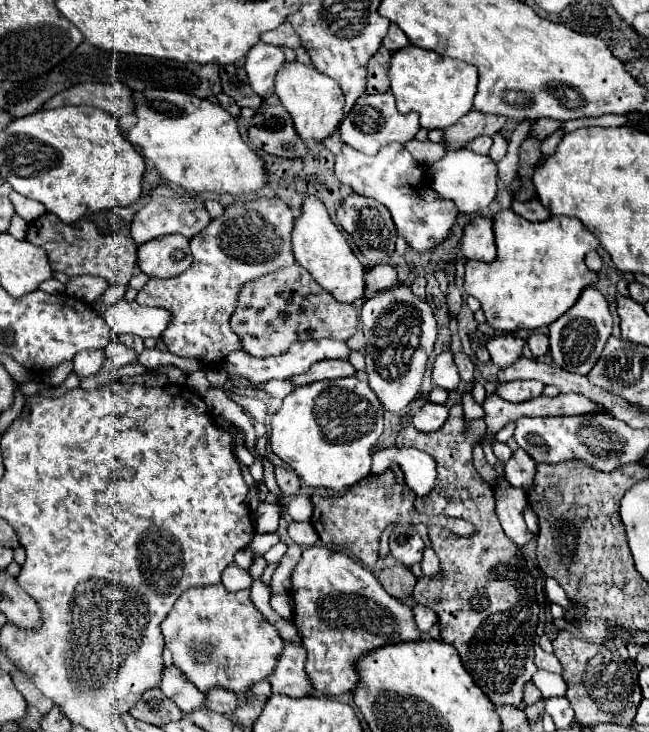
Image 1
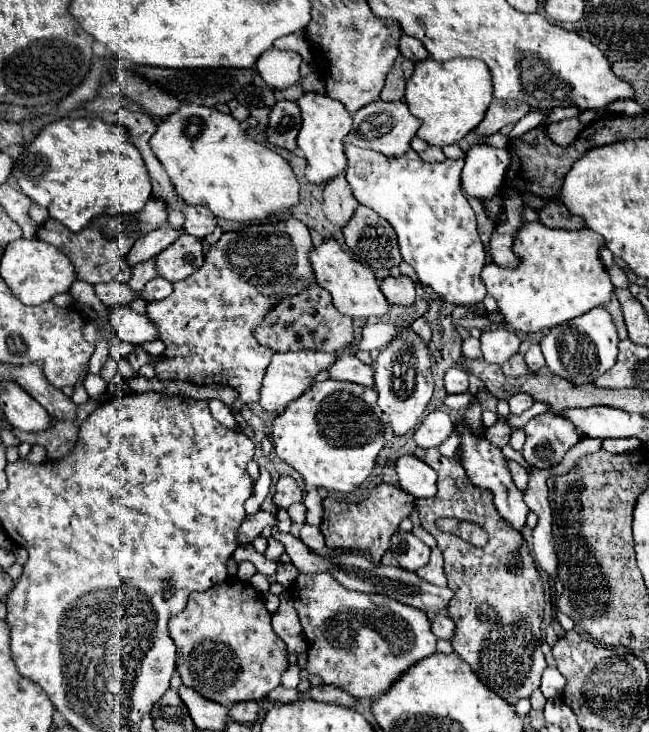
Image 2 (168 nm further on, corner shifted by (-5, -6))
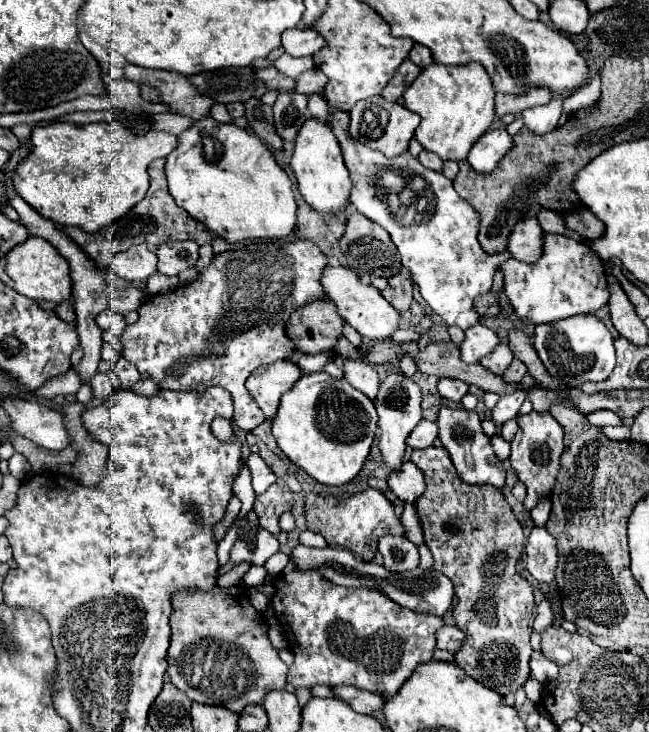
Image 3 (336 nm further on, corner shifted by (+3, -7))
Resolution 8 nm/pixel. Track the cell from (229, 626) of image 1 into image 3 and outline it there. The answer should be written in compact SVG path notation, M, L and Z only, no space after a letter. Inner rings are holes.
M214 586L210 592L180 590L172 596L172 608L168 674L172 684L190 700L242 712L246 704L262 704L270 690L286 686L288 666L272 648L268 624L252 608L246 588Z

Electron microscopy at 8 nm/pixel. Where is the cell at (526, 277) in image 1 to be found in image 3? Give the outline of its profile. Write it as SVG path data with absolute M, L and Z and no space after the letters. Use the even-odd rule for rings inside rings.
M542 234L542 258L534 264L506 260L498 266L504 274L504 294L520 320L550 324L576 314L594 314L608 302L608 284L602 260L582 242L564 234Z

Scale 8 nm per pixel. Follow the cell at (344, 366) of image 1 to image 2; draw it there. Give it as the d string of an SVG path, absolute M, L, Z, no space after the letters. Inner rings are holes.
M340 357L330 367L330 377L338 381L350 381L364 387L374 387L374 367L364 365L358 357Z

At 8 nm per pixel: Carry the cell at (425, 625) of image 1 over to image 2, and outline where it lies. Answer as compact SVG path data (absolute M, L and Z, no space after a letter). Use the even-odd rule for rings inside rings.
M438 613L434 619L432 619L432 633L438 637L438 639L452 639L454 635L454 621L442 613Z

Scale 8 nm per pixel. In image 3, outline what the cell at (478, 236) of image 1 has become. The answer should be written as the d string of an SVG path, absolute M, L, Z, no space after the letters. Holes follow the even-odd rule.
M524 218L516 222L514 230L510 232L506 252L510 252L514 260L534 264L534 260L540 258L540 248L542 248L540 232L542 228L538 226L536 218Z

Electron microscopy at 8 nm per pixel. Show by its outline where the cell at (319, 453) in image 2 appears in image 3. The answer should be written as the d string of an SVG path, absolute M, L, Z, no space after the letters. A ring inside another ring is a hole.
M316 372L304 374L304 378L282 396L278 414L272 420L272 434L284 456L316 482L344 486L358 476L370 454L376 420L374 402L366 394L358 392L344 378Z

